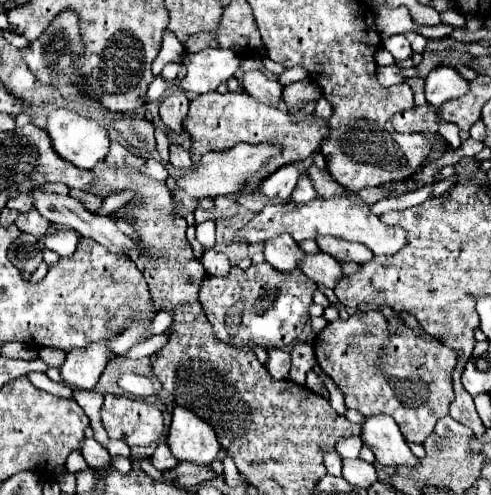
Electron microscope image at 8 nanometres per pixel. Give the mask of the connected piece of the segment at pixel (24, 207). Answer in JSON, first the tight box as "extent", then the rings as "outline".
{"extent":[8,194,34,212],"outline":[[[20,194],[12,200],[8,200],[8,208],[14,208],[18,212],[28,212],[28,210],[34,208],[34,204],[32,204],[32,198],[28,194]]]}

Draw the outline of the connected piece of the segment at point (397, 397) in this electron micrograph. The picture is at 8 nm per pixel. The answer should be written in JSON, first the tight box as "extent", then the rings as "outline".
{"extent":[314,310,456,444],"outline":[[[380,310],[370,312],[356,312],[348,320],[334,320],[330,322],[314,342],[314,354],[316,362],[322,366],[322,370],[336,382],[336,386],[344,394],[346,408],[354,408],[362,412],[364,416],[376,416],[386,414],[396,420],[400,426],[400,432],[404,438],[412,444],[424,444],[426,436],[432,434],[434,424],[448,416],[448,408],[454,400],[452,392],[452,370],[456,366],[456,354],[446,344],[430,344],[424,338],[408,332],[408,338],[402,340],[398,320],[386,320]]]}

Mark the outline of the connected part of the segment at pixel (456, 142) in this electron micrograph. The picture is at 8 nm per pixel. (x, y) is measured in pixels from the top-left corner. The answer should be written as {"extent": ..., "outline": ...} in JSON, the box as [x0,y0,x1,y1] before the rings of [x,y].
{"extent":[438,122,461,150],"outline":[[[438,122],[440,134],[447,140],[449,146],[455,150],[461,145],[459,128],[447,122]]]}

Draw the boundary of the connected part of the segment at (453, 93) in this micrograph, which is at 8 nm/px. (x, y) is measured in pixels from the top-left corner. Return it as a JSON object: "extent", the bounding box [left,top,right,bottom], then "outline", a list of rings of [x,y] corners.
{"extent":[426,66,470,106],"outline":[[[450,66],[434,68],[426,78],[426,100],[440,106],[452,98],[460,98],[470,92],[470,82],[464,80],[458,70]]]}

